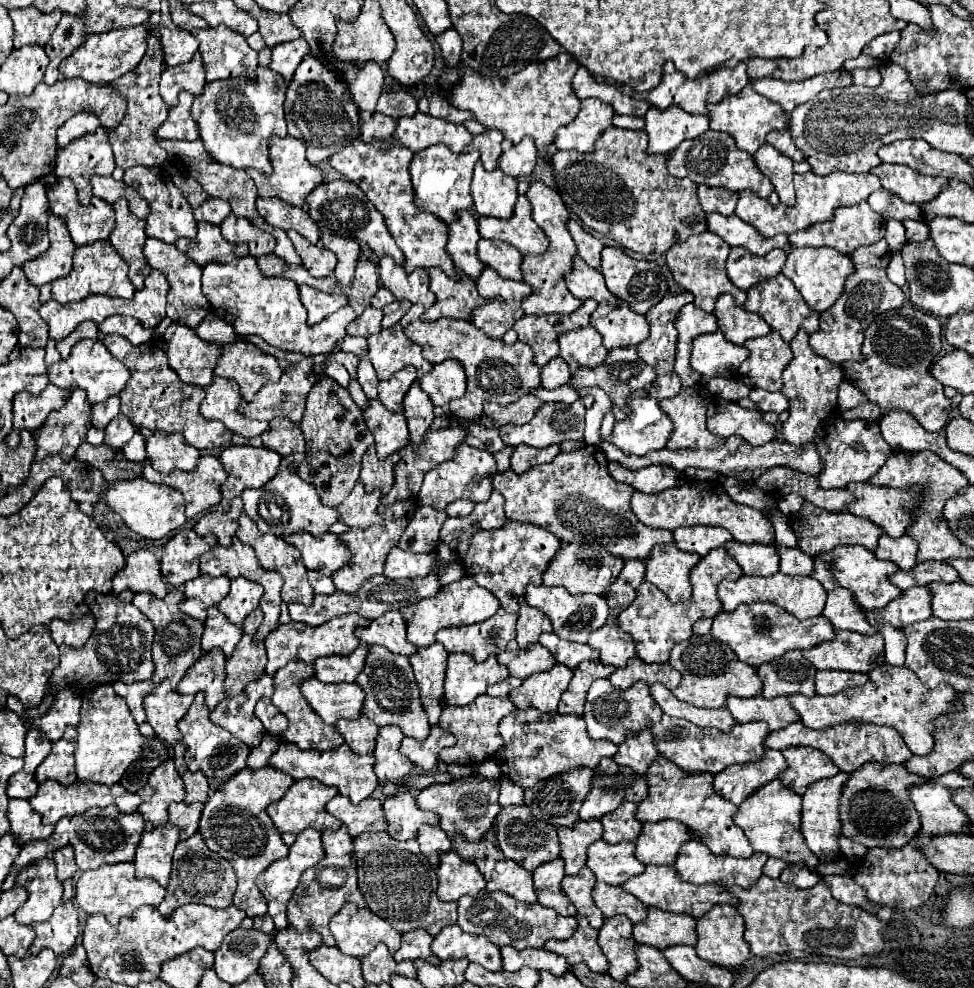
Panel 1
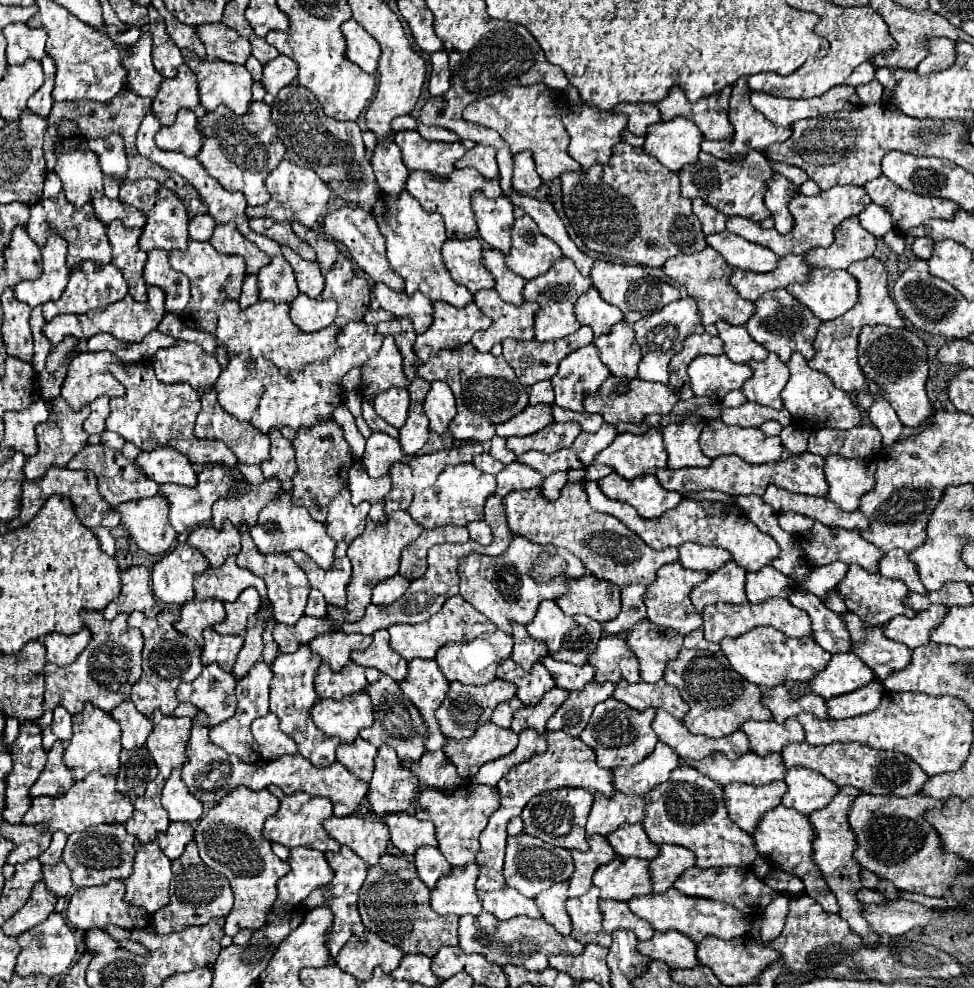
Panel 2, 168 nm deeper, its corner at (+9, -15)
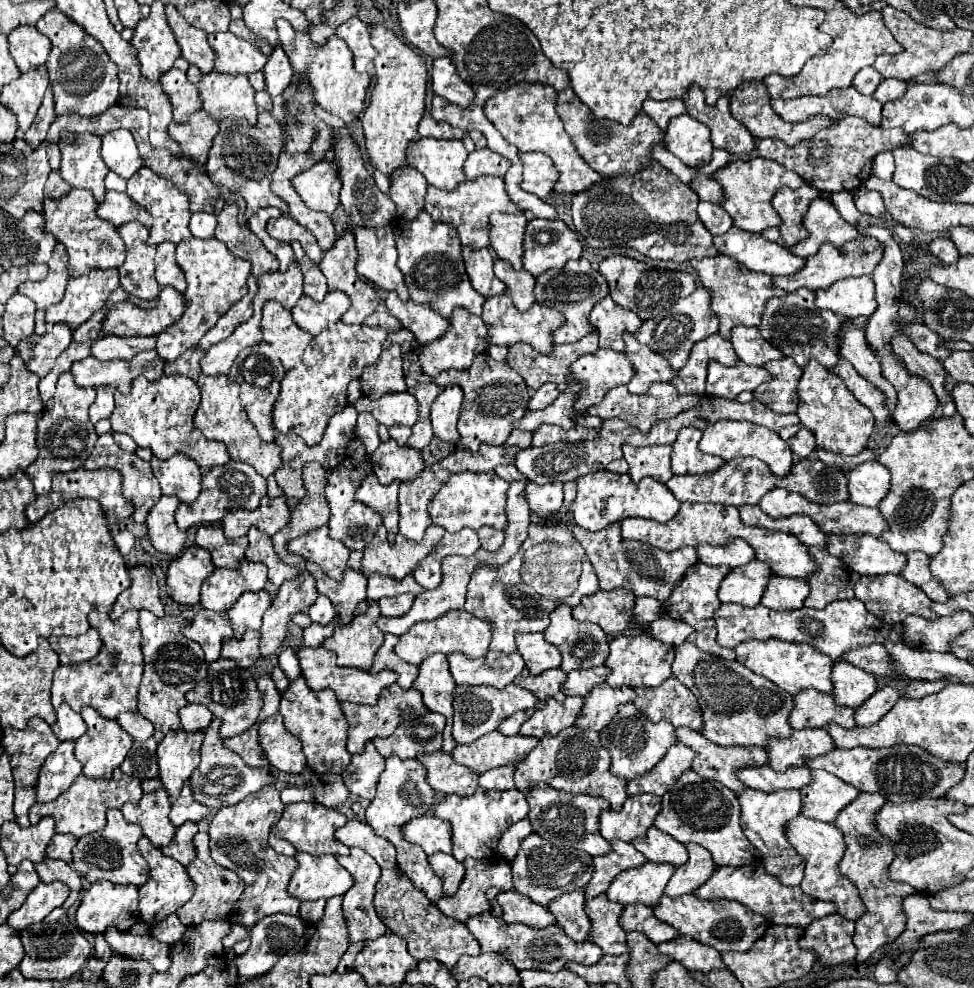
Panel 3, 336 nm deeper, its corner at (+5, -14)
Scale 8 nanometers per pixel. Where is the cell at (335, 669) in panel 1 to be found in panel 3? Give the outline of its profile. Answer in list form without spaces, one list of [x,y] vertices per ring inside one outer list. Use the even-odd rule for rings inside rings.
[[[322,646],[318,648],[302,648],[296,652],[300,666],[302,666],[302,676],[306,678],[308,688],[312,690],[334,690],[338,702],[352,702],[352,704],[374,704],[380,696],[380,692],[386,686],[392,686],[396,682],[396,674],[392,674],[390,670],[384,670],[380,674],[370,674],[364,670],[356,670],[356,668],[342,668],[336,664],[336,654],[332,654],[330,650],[324,650]]]

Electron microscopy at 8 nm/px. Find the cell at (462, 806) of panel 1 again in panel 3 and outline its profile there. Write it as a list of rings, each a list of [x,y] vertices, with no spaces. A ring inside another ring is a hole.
[[[478,788],[476,794],[462,798],[462,796],[446,796],[436,804],[434,814],[442,820],[448,820],[452,824],[452,844],[454,852],[452,856],[458,862],[464,862],[464,858],[492,858],[498,854],[498,840],[508,830],[508,826],[516,824],[518,820],[528,816],[528,802],[524,800],[524,794],[520,790],[482,790]]]

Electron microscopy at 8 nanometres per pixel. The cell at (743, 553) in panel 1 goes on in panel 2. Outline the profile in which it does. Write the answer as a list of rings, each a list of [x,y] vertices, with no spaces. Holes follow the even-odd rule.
[[[772,565],[746,575],[746,595],[750,603],[760,603],[770,597],[788,597],[794,591],[794,581],[776,571]]]

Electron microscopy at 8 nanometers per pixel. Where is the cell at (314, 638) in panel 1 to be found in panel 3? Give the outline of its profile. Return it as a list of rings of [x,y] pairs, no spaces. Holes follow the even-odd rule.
[[[368,600],[366,614],[356,616],[348,626],[338,626],[322,646],[338,654],[340,666],[370,670],[374,654],[384,642],[384,634],[378,630],[376,618],[380,618],[380,610],[374,600]]]

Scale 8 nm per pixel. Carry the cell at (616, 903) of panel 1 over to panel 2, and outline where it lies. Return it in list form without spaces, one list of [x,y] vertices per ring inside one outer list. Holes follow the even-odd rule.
[[[600,899],[600,911],[602,911],[602,927],[606,933],[612,933],[616,929],[628,929],[634,931],[638,939],[650,939],[654,935],[652,925],[636,917],[626,903]]]

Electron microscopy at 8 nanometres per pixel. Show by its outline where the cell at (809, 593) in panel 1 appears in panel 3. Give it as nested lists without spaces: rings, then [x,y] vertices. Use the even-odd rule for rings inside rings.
[[[852,598],[852,600],[834,600],[830,602],[826,608],[822,610],[814,610],[814,608],[800,608],[800,610],[768,610],[766,606],[758,604],[756,608],[744,608],[740,604],[722,604],[716,614],[716,630],[718,630],[718,644],[724,648],[734,648],[744,640],[768,640],[768,638],[778,638],[784,642],[798,642],[798,644],[810,644],[812,648],[816,648],[818,652],[826,654],[828,658],[832,658],[832,662],[842,660],[842,656],[858,646],[868,646],[868,644],[884,644],[886,640],[890,642],[900,642],[900,644],[908,644],[906,636],[904,636],[904,626],[902,624],[886,624],[880,622],[880,618],[872,616],[864,602]]]

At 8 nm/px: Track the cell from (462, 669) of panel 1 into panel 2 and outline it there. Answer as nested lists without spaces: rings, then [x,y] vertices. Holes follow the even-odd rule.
[[[494,679],[492,683],[486,685],[462,685],[462,683],[450,683],[450,689],[446,693],[446,701],[440,705],[440,709],[436,711],[436,721],[442,729],[442,733],[446,737],[452,739],[464,739],[468,735],[472,735],[482,723],[486,723],[490,719],[492,709],[500,703],[500,701],[508,701],[512,699],[516,693],[516,687],[508,681],[502,679]]]

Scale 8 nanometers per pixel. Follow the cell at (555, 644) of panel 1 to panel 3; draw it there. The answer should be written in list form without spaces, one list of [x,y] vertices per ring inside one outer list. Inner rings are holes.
[[[606,666],[590,668],[590,670],[574,670],[568,674],[568,680],[562,686],[566,696],[586,696],[596,684],[602,684],[608,676]]]

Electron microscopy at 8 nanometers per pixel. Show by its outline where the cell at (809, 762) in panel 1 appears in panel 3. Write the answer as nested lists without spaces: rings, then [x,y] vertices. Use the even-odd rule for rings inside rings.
[[[812,770],[812,784],[802,790],[802,814],[820,822],[834,822],[840,810],[858,798],[858,790],[826,770]]]

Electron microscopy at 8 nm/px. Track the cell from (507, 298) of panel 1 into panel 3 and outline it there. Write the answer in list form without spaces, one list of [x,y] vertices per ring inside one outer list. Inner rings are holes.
[[[500,294],[500,296],[488,298],[484,302],[482,320],[488,326],[488,338],[486,338],[488,344],[512,346],[516,342],[526,342],[540,354],[550,354],[552,352],[552,348],[554,348],[552,332],[564,324],[564,316],[556,308],[550,308],[550,306],[544,306],[544,304],[534,304],[526,312],[516,310],[516,306],[512,304],[508,294]]]

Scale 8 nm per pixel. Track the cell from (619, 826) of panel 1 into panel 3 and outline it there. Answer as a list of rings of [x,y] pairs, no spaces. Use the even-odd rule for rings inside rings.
[[[656,826],[648,828],[646,838],[638,838],[632,844],[638,852],[642,852],[650,862],[656,862],[656,864],[664,862],[664,864],[672,864],[672,866],[682,866],[684,862],[688,862],[686,846],[682,842],[674,840],[670,834],[658,830]]]

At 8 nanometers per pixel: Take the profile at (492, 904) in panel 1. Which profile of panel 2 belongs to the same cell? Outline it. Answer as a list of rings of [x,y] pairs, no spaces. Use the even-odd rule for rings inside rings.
[[[480,913],[480,915],[464,915],[460,917],[460,927],[458,927],[458,937],[460,937],[460,947],[466,953],[480,953],[488,961],[496,965],[520,965],[532,971],[542,971],[548,967],[546,957],[548,955],[570,955],[570,953],[580,953],[584,945],[576,939],[562,937],[550,923],[544,919],[532,919],[532,917],[516,917],[508,921],[500,921],[490,913]]]

